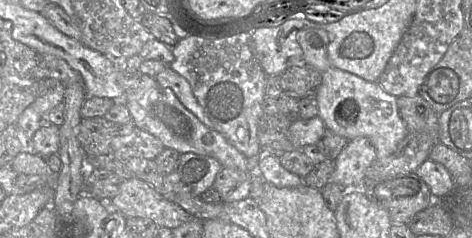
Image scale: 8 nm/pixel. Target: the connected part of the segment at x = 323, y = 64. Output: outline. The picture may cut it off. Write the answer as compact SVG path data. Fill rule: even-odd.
M302 29L297 33L297 42L303 50L304 62L316 68L322 75L322 83L315 97L318 116L323 120L326 129L348 140L366 137L375 148L379 160L392 155L408 134L399 114L397 97L385 92L378 82L368 82L333 66L327 54L329 36L324 29Z

